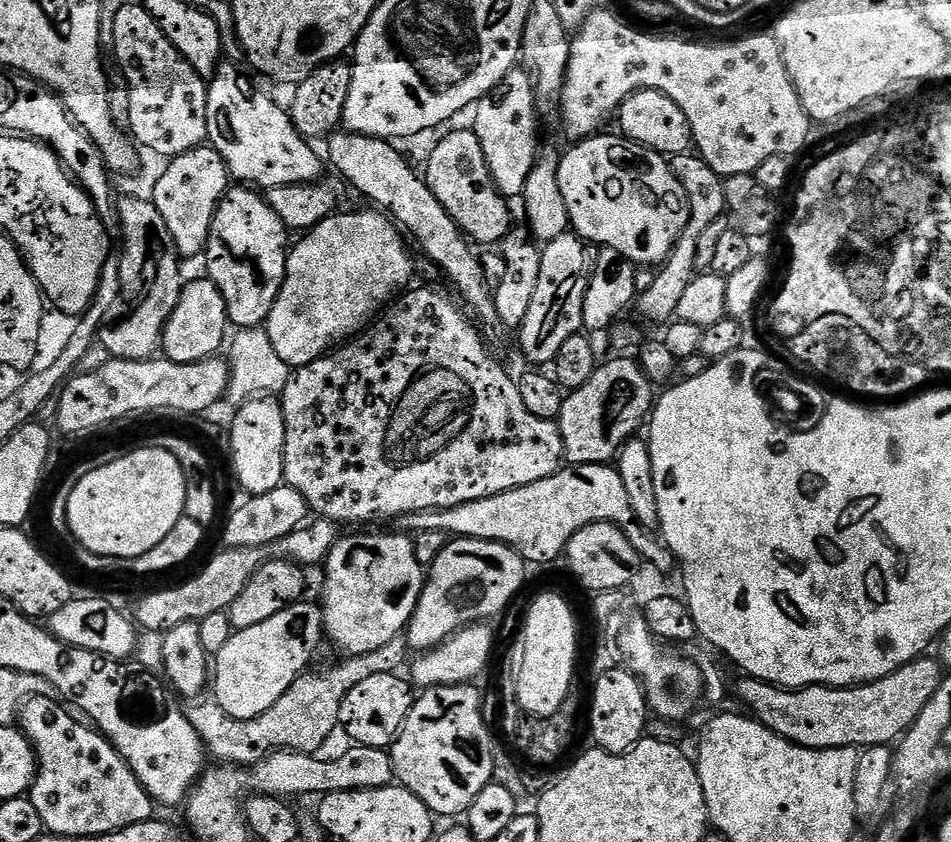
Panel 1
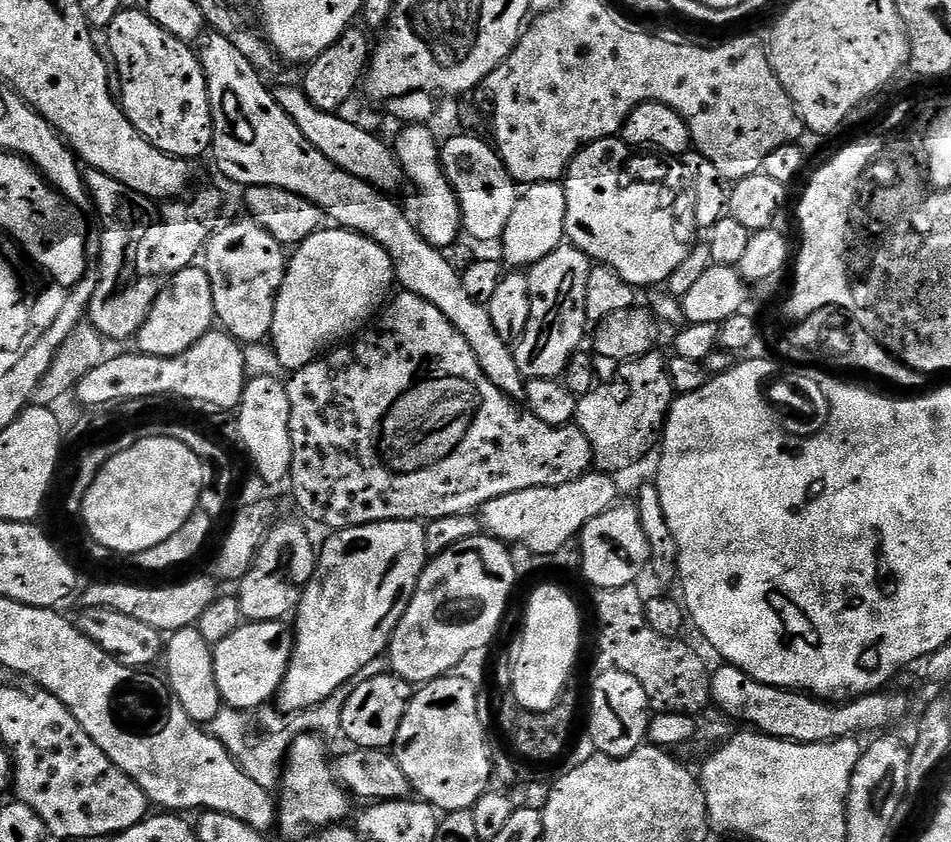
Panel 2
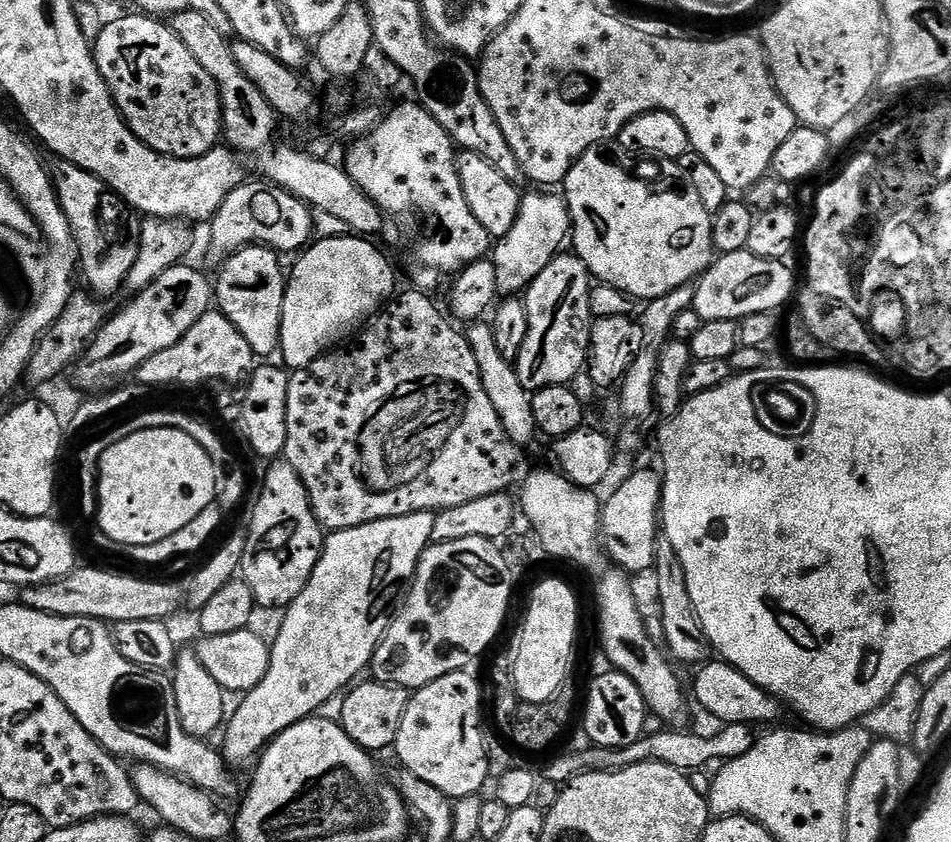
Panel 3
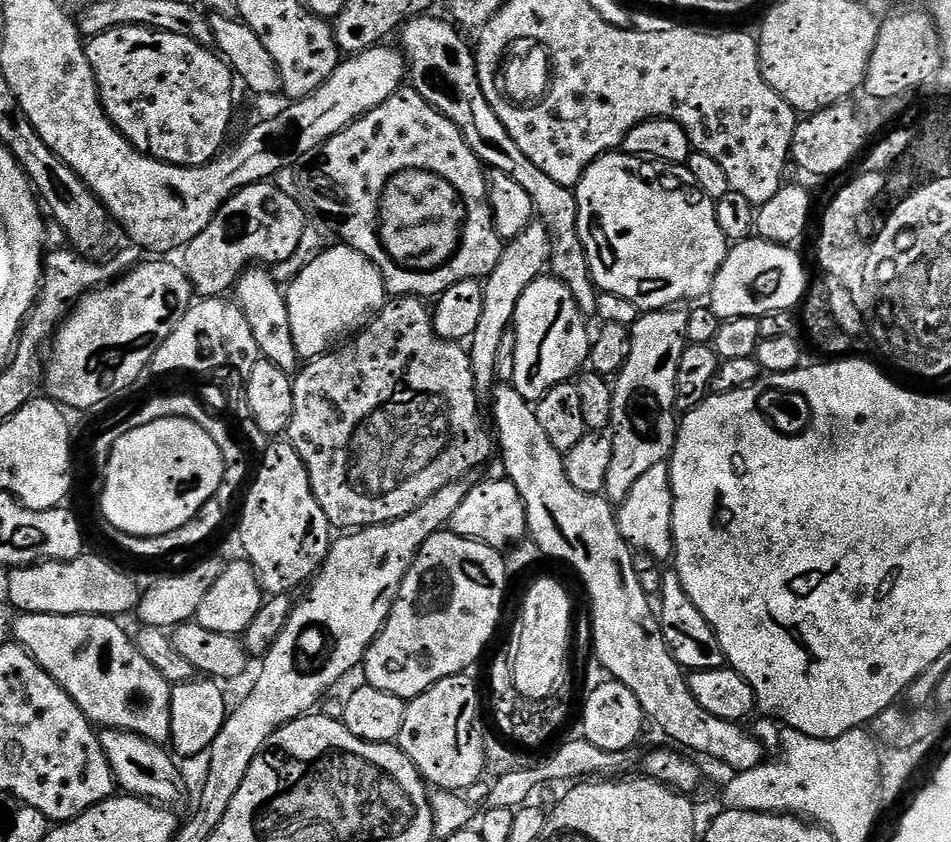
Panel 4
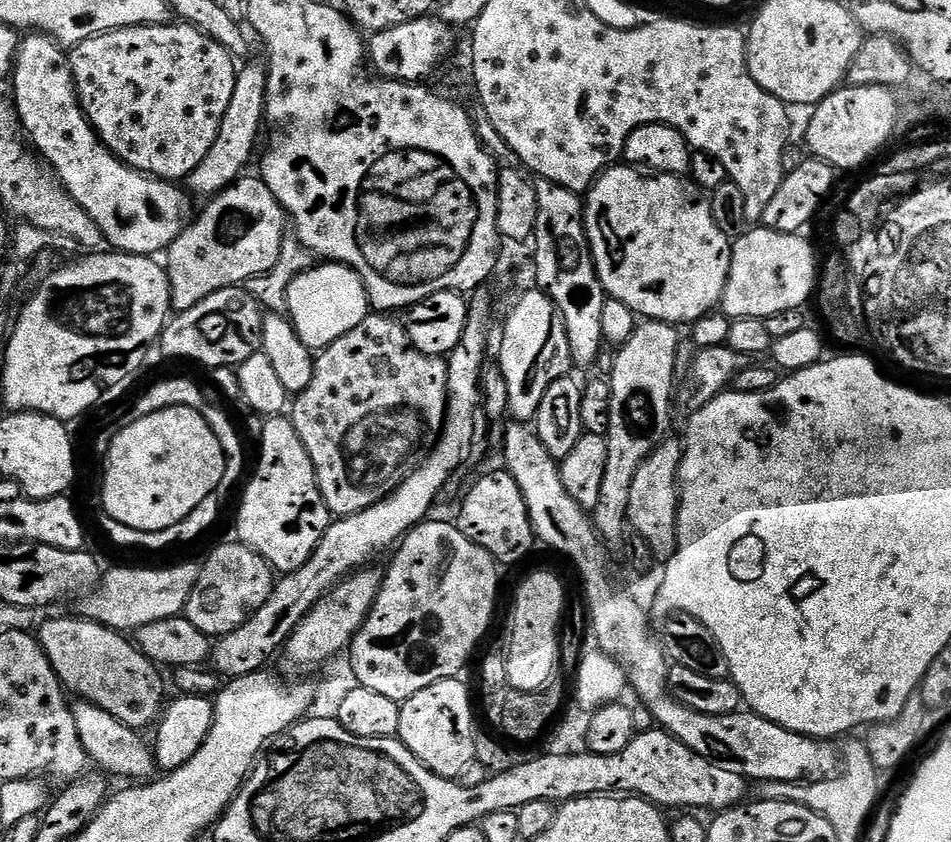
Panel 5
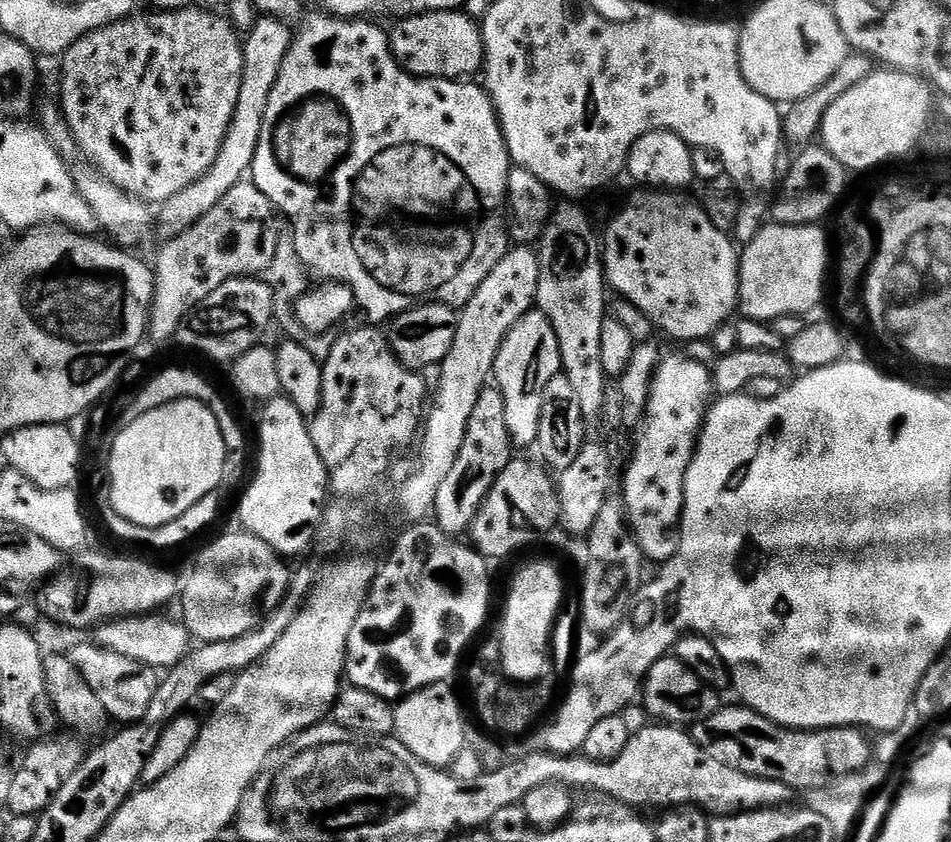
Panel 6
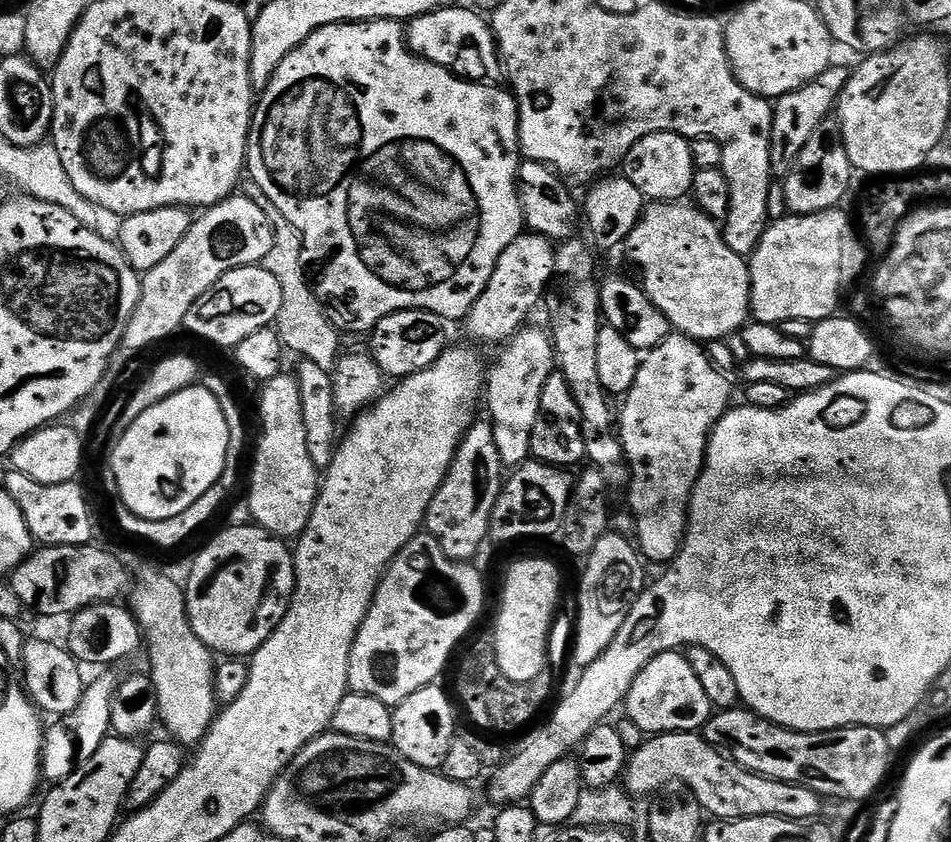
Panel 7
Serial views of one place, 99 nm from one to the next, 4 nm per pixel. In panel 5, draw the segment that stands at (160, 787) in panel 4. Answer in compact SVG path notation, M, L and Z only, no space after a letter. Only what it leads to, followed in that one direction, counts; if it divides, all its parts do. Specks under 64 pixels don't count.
M77 699L72 704L74 726L78 726L78 738L82 738L82 746L86 750L89 761L97 764L101 773L109 777L121 776L124 782L148 782L157 775L156 753L143 740L141 733L128 724L124 724L114 714L102 710L89 700Z

